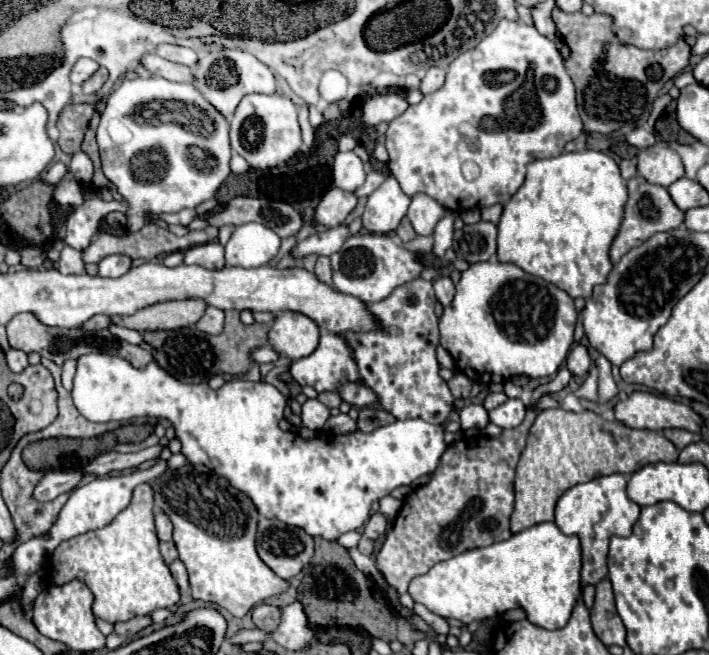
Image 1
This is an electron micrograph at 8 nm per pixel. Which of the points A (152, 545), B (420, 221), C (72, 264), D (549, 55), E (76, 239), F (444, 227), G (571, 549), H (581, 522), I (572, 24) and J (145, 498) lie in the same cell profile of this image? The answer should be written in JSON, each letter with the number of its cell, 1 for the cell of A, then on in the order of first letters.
{"A":1,"B":2,"C":3,"D":4,"E":5,"F":6,"G":7,"H":8,"I":9,"J":1}

